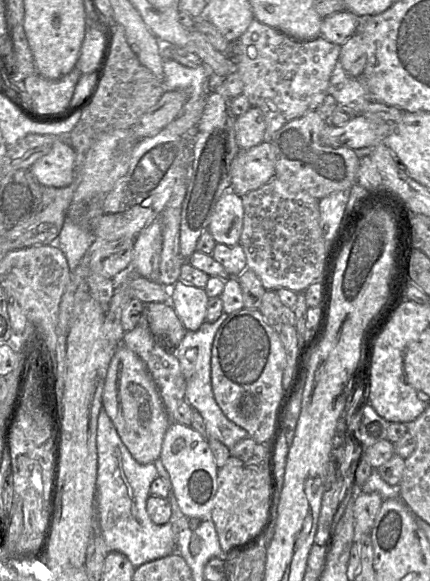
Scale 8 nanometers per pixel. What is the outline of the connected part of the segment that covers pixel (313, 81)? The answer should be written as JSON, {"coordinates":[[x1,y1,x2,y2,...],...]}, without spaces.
{"coordinates":[[256,19,238,41,241,53,237,72,243,82,243,95,252,107,263,112,266,122,263,142,272,142,282,126,323,103,341,46,321,35,307,41,296,40]]}

